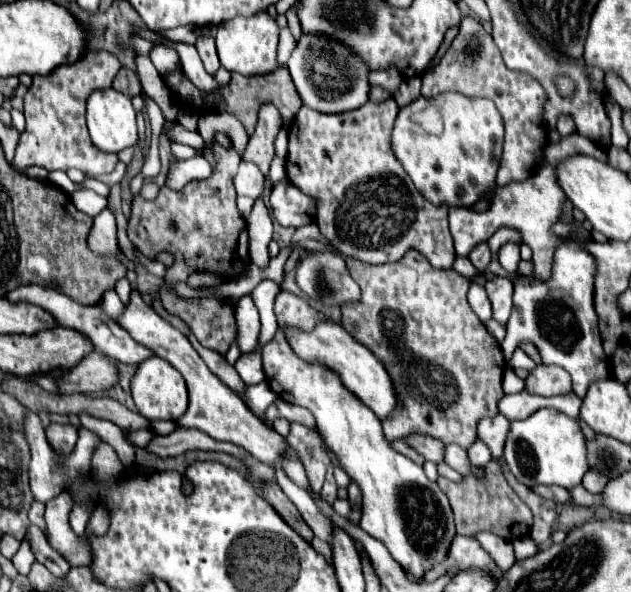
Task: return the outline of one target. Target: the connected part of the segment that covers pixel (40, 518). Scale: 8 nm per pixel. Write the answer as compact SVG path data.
M34 502L28 516L30 516L30 522L32 522L34 526L38 526L38 528L46 534L46 526L44 526L44 504L42 504L42 502Z

